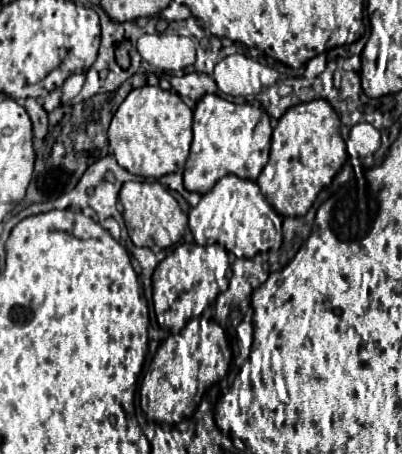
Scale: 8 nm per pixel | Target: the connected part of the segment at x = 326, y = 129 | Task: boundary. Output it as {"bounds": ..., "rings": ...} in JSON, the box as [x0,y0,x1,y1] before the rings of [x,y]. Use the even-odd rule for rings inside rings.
{"bounds":[257,99,347,215],"rings":[[[315,99],[287,109],[279,119],[272,133],[269,165],[259,175],[257,184],[279,215],[305,215],[317,193],[333,181],[345,159],[347,147],[339,131],[339,115],[333,111],[329,101]],[[315,147],[319,147],[319,157]]]}

